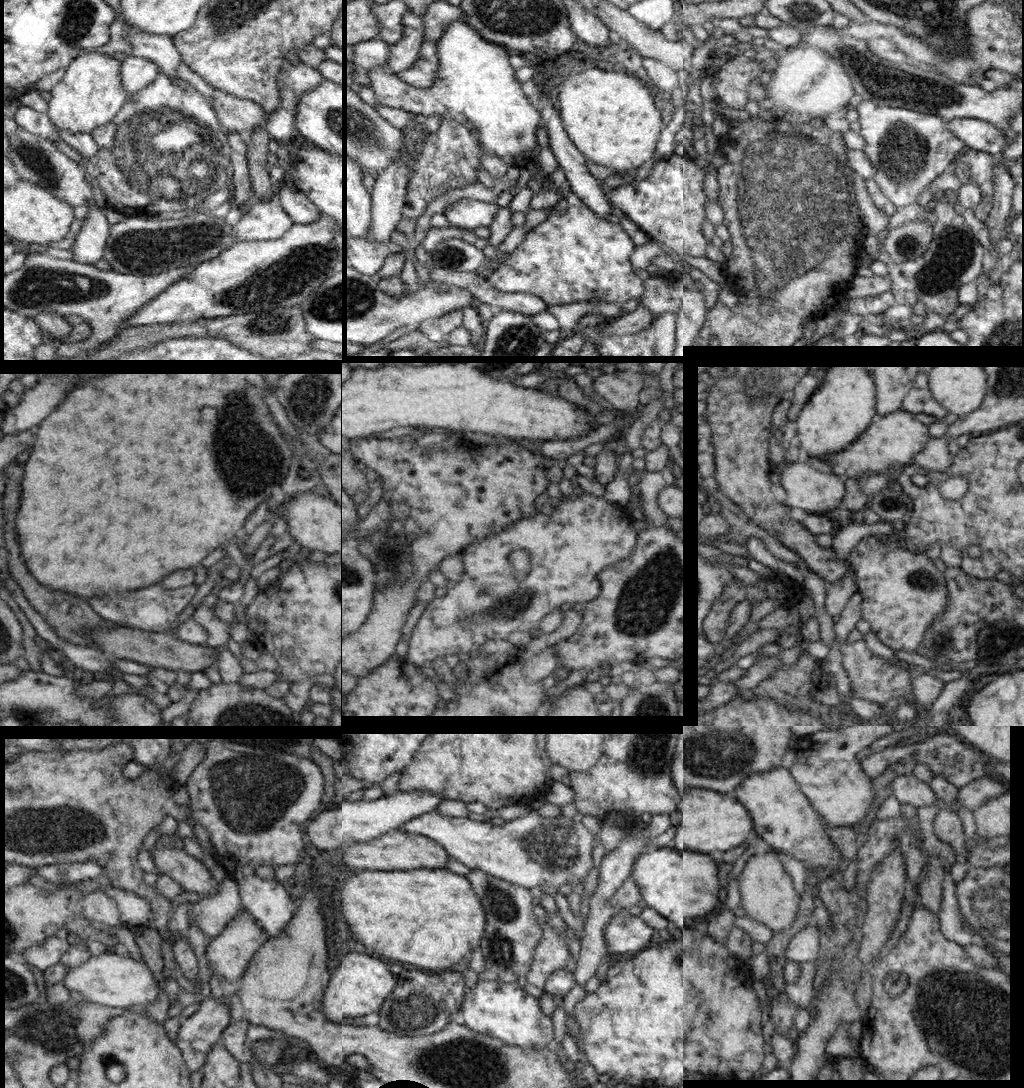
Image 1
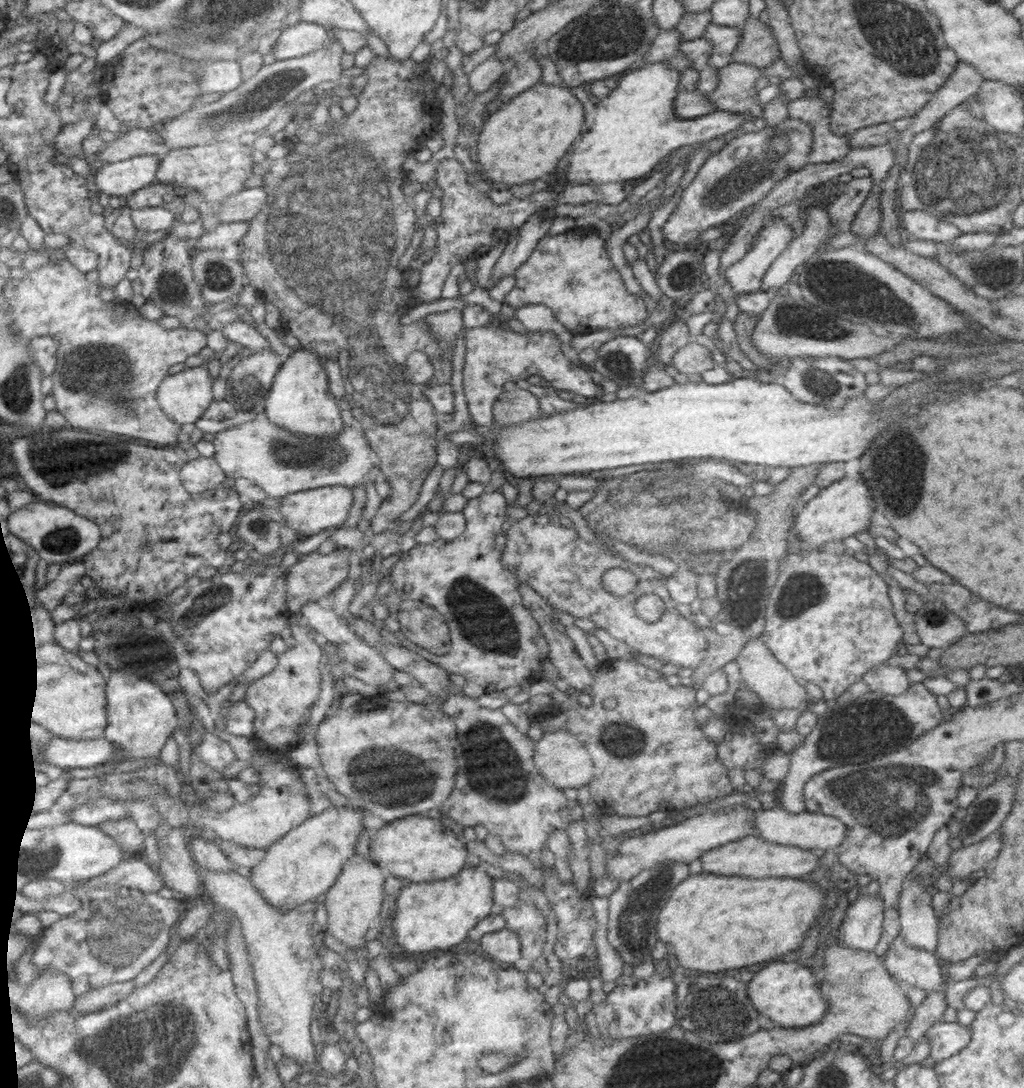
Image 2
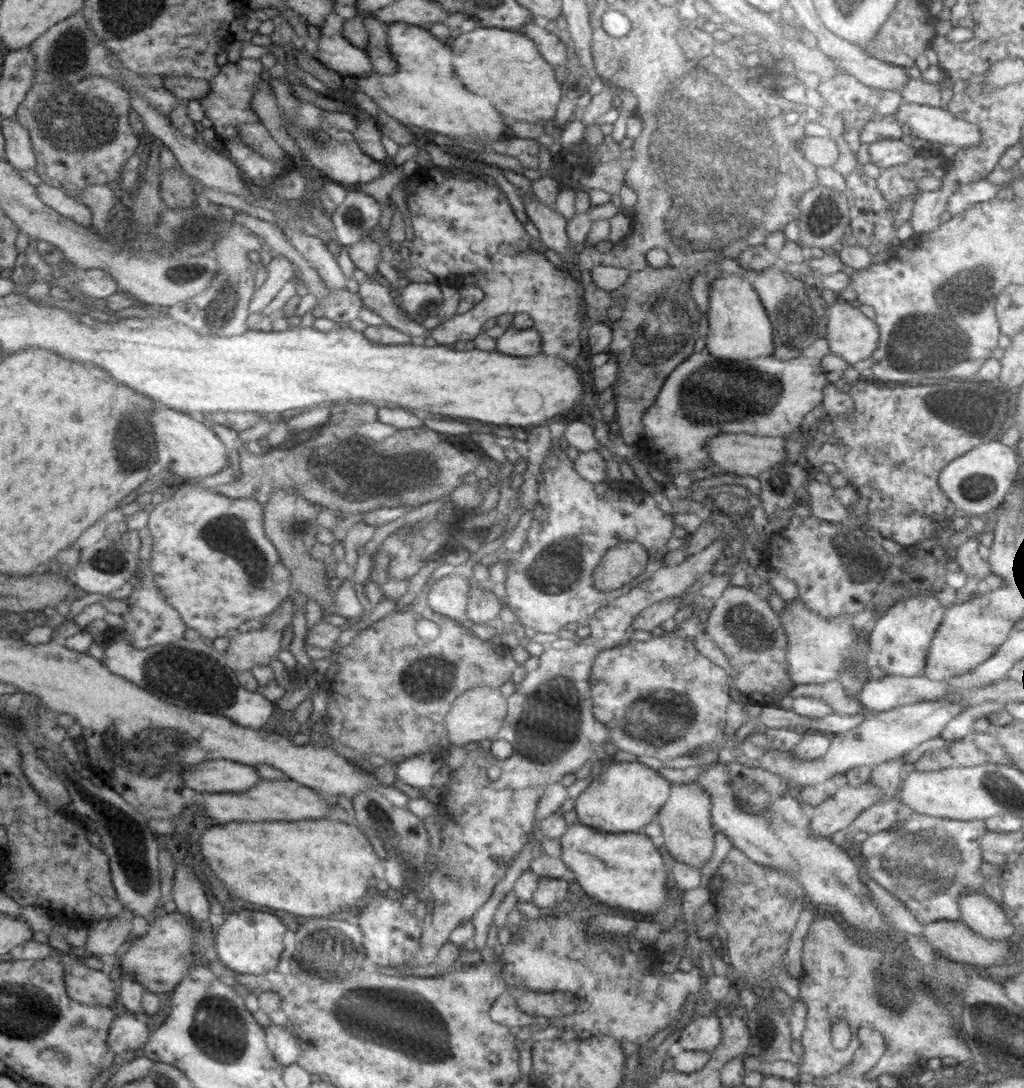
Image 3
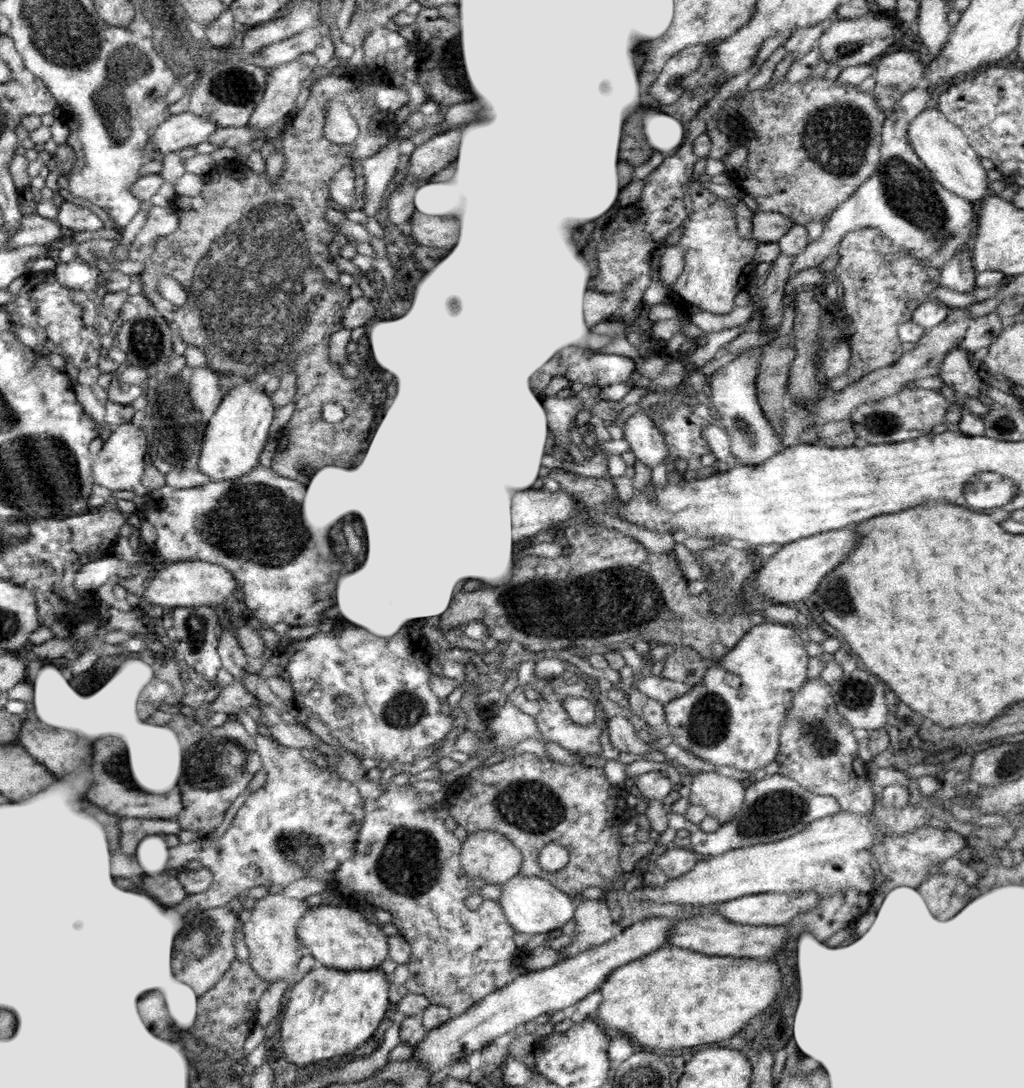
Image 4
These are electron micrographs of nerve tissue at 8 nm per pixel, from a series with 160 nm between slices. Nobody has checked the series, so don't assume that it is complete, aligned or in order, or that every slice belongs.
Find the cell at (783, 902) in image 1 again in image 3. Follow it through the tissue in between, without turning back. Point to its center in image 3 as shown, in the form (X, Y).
(688, 836)

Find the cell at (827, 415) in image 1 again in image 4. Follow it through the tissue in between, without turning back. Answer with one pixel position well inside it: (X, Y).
(231, 448)

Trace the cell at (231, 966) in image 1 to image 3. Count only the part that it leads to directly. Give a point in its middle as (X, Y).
(107, 935)

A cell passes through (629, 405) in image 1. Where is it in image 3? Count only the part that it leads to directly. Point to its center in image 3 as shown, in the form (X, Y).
(524, 342)

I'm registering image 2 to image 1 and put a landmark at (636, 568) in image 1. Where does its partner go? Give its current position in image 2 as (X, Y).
(493, 593)

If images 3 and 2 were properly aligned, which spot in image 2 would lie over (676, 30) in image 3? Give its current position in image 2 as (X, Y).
(365, 87)

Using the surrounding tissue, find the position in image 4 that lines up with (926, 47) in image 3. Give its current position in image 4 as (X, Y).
(42, 177)

